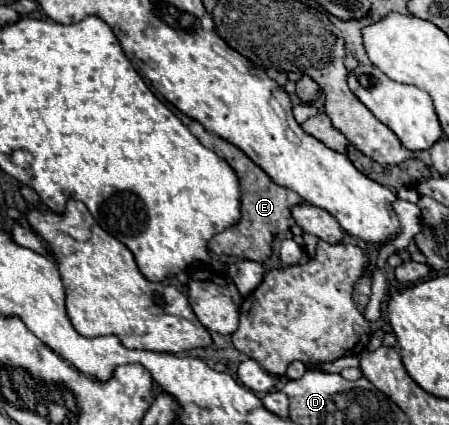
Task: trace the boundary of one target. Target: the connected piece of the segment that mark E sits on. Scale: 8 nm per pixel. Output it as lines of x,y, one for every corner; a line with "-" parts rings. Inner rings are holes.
192,122
188,126
188,130
210,150
214,150
220,158
224,158
234,172
238,174
238,178
242,180
242,218
238,224
230,226
228,230
216,234
210,242
208,242
208,250
212,250
218,256
238,256
244,260
254,260
254,262
264,262
270,258
270,244
272,238
280,232
286,232
292,226
292,216
290,216
290,208
294,204
290,204
290,190
276,186
240,148
236,148
234,144
206,132
198,122

